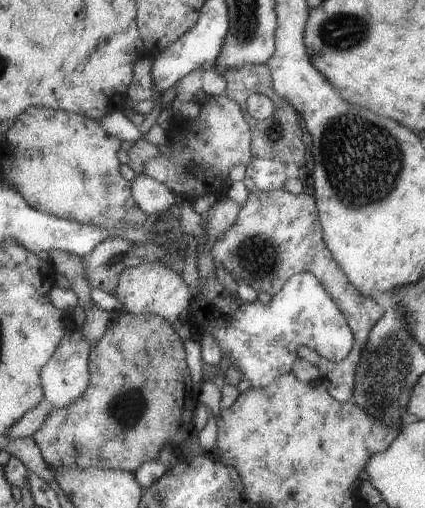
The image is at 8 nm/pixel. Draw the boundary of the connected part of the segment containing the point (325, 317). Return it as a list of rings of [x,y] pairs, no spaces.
[[[312,273],[295,274],[278,294],[272,296],[269,305],[263,305],[259,300],[254,303],[243,302],[237,293],[227,291],[217,279],[201,278],[199,281],[201,289],[196,289],[191,311],[188,312],[189,321],[199,329],[203,338],[211,335],[219,343],[222,357],[230,357],[231,365],[235,365],[243,373],[243,380],[250,381],[253,389],[270,386],[275,379],[290,374],[293,363],[298,359],[298,350],[302,346],[317,351],[329,361],[341,361],[354,347],[354,332],[351,331],[343,313],[339,311],[336,301]]]

